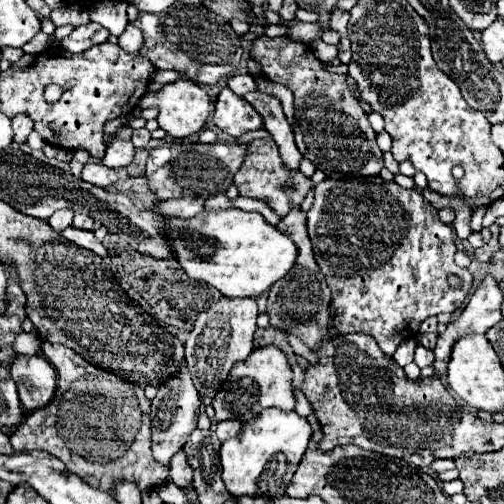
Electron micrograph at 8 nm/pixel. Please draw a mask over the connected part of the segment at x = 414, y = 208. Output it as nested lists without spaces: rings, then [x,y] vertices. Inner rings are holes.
[[[379,175],[377,177],[371,177],[371,179],[325,179],[321,183],[315,185],[313,189],[315,193],[315,201],[313,201],[313,207],[309,209],[307,213],[307,219],[309,219],[309,237],[311,237],[311,243],[313,243],[313,253],[315,253],[315,261],[319,263],[321,271],[325,273],[325,281],[333,293],[333,299],[331,299],[331,307],[335,309],[335,315],[333,315],[333,325],[335,329],[345,335],[345,333],[367,333],[371,337],[375,337],[375,341],[379,343],[379,347],[383,349],[385,355],[393,355],[397,345],[401,341],[407,341],[407,339],[415,339],[417,333],[419,333],[419,325],[431,317],[431,315],[439,315],[443,311],[447,313],[453,313],[455,309],[459,309],[465,301],[465,297],[469,295],[469,289],[471,289],[471,273],[469,269],[463,269],[463,267],[457,267],[455,261],[453,261],[453,255],[457,251],[455,243],[453,243],[453,227],[443,223],[439,217],[437,217],[437,209],[415,189],[403,189],[399,187],[395,181],[383,181]],[[447,275],[459,275],[463,279],[463,287],[461,289],[449,289],[447,285]]]

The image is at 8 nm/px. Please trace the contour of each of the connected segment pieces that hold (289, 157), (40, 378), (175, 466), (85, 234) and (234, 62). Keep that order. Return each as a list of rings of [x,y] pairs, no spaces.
[[[247,93],[247,95],[243,95],[243,99],[247,99],[257,109],[257,113],[263,117],[265,129],[273,135],[275,143],[279,145],[279,153],[281,153],[285,165],[291,169],[297,169],[303,155],[299,153],[299,149],[295,145],[293,129],[287,123],[281,101],[267,93]]]
[[[19,355],[11,365],[11,377],[27,411],[45,407],[57,389],[55,369],[43,355]]]
[[[183,451],[175,453],[175,459],[171,459],[169,463],[169,473],[171,473],[171,481],[177,485],[177,487],[183,487],[185,491],[191,491],[193,489],[193,483],[191,483],[191,465],[187,463],[187,457]]]
[[[67,227],[63,233],[61,233],[65,239],[69,239],[71,243],[75,243],[75,245],[79,245],[79,247],[83,247],[83,249],[89,249],[89,251],[93,251],[95,255],[99,255],[99,257],[109,257],[109,251],[107,251],[107,247],[101,243],[101,241],[97,241],[97,237],[93,235],[93,231],[85,231],[85,229],[77,229],[77,227]]]
[[[177,1],[163,13],[139,13],[137,19],[137,27],[143,31],[145,39],[139,53],[147,57],[155,69],[177,69],[199,85],[215,85],[229,79],[239,69],[243,53],[239,35],[229,23],[203,5],[185,5]]]

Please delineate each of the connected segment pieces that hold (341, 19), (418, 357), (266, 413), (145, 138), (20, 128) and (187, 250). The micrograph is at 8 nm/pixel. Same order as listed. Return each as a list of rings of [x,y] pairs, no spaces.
[[[333,11],[331,13],[331,21],[329,21],[329,29],[337,31],[341,37],[347,37],[347,21],[349,21],[349,13],[347,11]]]
[[[417,343],[417,347],[415,347],[415,363],[419,365],[419,367],[427,367],[429,363],[433,363],[433,349],[427,349],[427,347],[423,347],[421,343]]]
[[[263,409],[257,417],[247,421],[243,425],[243,431],[235,439],[227,439],[221,445],[221,469],[223,469],[223,481],[227,485],[227,491],[233,497],[281,497],[287,489],[287,483],[291,483],[297,465],[309,445],[311,437],[311,423],[305,417],[299,417],[295,411],[279,411],[279,409]]]
[[[145,127],[133,131],[133,139],[131,139],[131,143],[135,145],[135,149],[143,149],[143,147],[147,147],[149,141],[151,141],[151,133],[149,133]]]
[[[15,115],[13,117],[13,131],[15,131],[15,141],[25,143],[29,133],[33,131],[33,123],[31,123],[29,115]]]
[[[205,211],[191,219],[167,217],[167,237],[191,279],[205,281],[225,297],[257,297],[295,265],[297,247],[257,211]]]

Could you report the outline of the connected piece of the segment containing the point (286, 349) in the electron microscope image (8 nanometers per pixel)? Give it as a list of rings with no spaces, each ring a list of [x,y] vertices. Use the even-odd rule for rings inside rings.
[[[267,327],[267,329],[257,329],[257,333],[255,333],[255,347],[265,347],[265,345],[275,345],[275,347],[279,347],[285,355],[287,355],[287,359],[289,359],[289,365],[295,365],[297,361],[295,361],[295,353],[293,353],[293,349],[291,349],[291,345],[289,345],[289,341],[285,339],[285,335],[283,335],[283,331],[281,329],[273,329],[273,327]]]

